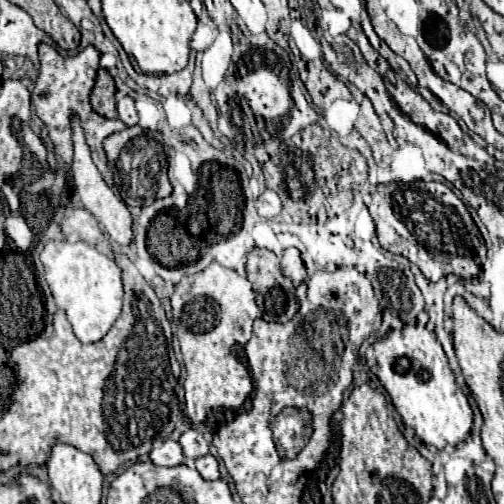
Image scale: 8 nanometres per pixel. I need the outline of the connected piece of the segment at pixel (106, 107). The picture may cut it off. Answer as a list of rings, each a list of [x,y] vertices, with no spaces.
[[[100,68],[94,90],[90,94],[90,104],[96,110],[96,114],[100,114],[104,118],[110,118],[110,120],[118,116],[114,94],[116,94],[116,86],[114,86],[112,76],[104,68]]]

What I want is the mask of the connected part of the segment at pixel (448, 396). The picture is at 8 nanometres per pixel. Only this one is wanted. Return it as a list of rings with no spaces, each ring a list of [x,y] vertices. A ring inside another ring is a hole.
[[[404,326],[376,340],[366,350],[366,366],[378,376],[402,422],[414,428],[416,436],[438,450],[456,446],[472,428],[472,408],[466,394],[458,388],[456,376],[434,332],[424,326]]]

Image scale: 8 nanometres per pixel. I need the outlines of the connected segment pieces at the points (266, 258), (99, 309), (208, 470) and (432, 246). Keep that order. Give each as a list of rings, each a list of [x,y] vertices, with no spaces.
[[[254,248],[248,254],[246,274],[256,292],[256,304],[264,320],[288,322],[298,312],[294,286],[280,270],[280,260],[274,252]]]
[[[48,242],[40,254],[54,302],[64,310],[76,338],[84,344],[106,336],[122,310],[122,278],[114,260],[86,242]]]
[[[206,454],[204,458],[196,458],[194,460],[196,470],[206,478],[206,480],[218,480],[220,472],[218,472],[218,462],[212,454]]]
[[[422,180],[412,184],[380,184],[372,194],[368,210],[376,224],[380,246],[388,252],[406,256],[428,280],[438,282],[448,274],[456,274],[464,282],[478,278],[484,240],[462,200],[456,198],[446,184]]]

